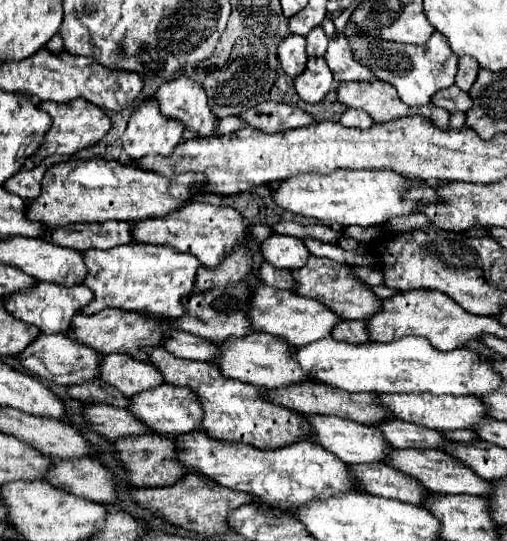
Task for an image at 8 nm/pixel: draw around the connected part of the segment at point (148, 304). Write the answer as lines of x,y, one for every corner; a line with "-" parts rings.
127,243
109,251
87,249
83,253
87,265
85,285
93,291
93,301
81,309
83,315
95,315
107,307
135,311
157,321
179,319
183,315
183,297
193,291
195,273
201,263
191,253
181,253
169,245

